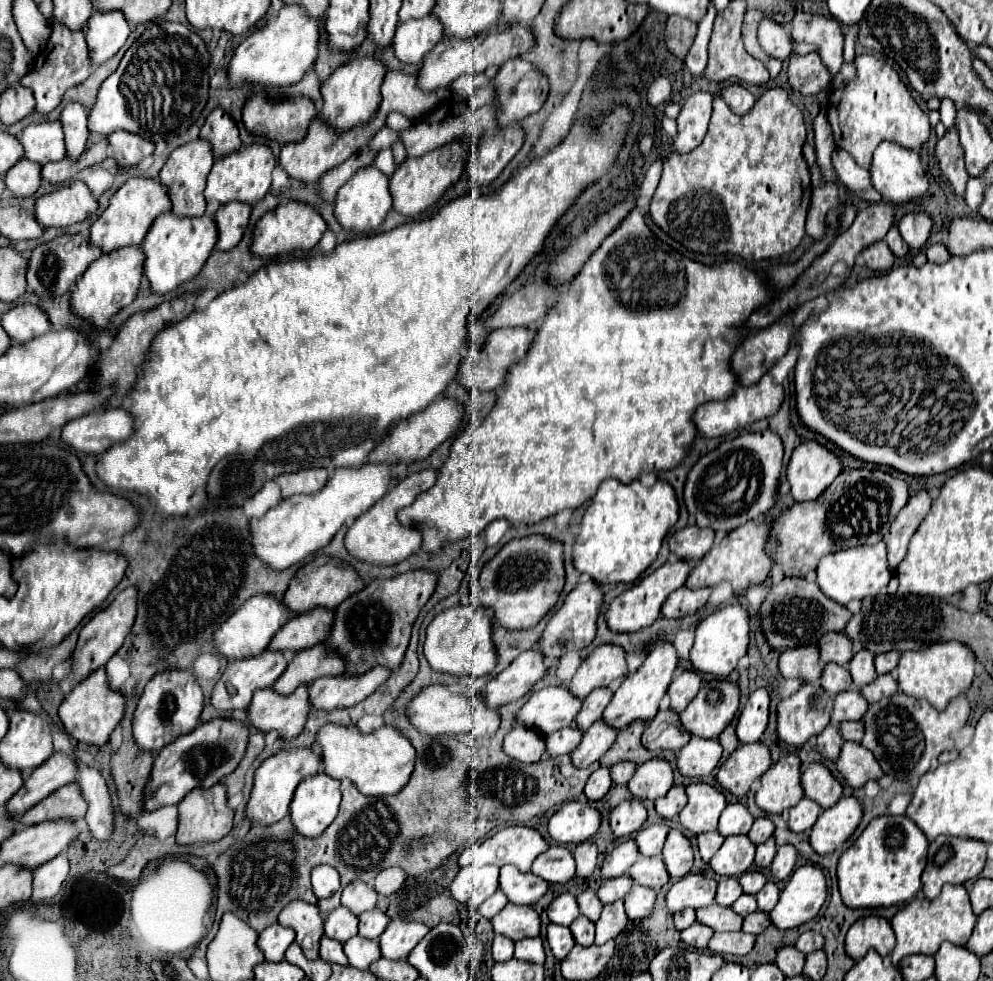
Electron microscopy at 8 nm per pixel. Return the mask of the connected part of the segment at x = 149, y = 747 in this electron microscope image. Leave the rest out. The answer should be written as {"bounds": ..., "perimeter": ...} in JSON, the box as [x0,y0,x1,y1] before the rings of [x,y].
{"bounds":[132,671,204,753],"perimeter":[[[164,671],[154,675],[138,701],[132,717],[132,735],[142,753],[160,753],[162,747],[190,733],[198,725],[198,715],[202,713],[204,695],[190,671]]]}

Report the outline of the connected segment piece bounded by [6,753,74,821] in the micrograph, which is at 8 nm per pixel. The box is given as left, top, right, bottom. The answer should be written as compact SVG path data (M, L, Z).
M54 753L48 761L36 767L22 783L18 793L6 803L6 813L18 821L24 811L40 803L52 791L74 781L74 755Z

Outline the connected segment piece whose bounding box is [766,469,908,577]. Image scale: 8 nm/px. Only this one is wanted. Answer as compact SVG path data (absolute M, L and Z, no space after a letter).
M878 469L842 473L822 497L810 503L794 503L774 519L770 529L772 543L766 545L766 553L772 565L780 567L786 577L806 577L816 569L818 561L830 553L880 543L906 501L908 487L898 473L882 473Z

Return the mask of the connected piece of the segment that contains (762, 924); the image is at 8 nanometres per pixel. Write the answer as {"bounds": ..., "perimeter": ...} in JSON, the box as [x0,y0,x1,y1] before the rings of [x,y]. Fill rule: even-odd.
{"bounds":[742,911,770,935],"perimeter":[[[754,911],[754,913],[750,913],[750,915],[746,915],[746,917],[744,917],[742,931],[744,931],[744,933],[758,935],[758,933],[762,933],[762,931],[764,931],[768,925],[770,925],[770,919],[768,919],[768,915],[762,915],[762,913]]]}

